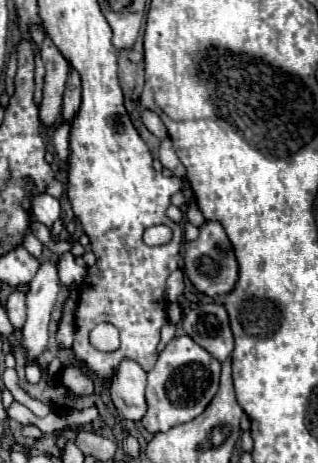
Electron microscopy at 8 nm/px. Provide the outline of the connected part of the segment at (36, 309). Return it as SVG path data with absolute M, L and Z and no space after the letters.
M44 262L30 282L26 296L28 320L22 328L22 346L26 352L26 380L36 384L42 378L42 368L36 364L48 342L50 312L58 294L58 268L52 262Z

